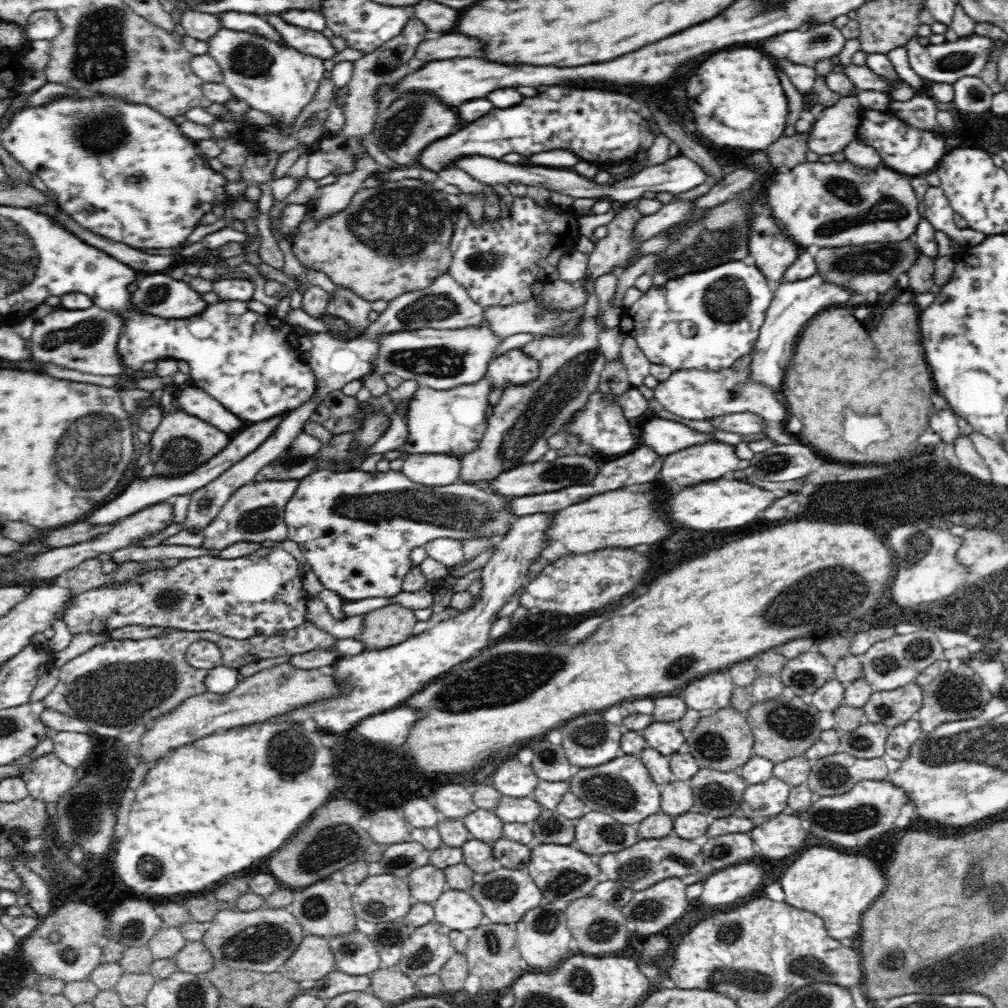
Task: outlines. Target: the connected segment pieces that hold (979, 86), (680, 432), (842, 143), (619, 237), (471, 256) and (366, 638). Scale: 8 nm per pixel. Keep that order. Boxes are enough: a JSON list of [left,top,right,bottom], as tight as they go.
[[953,76,993,114],[637,415,720,457],[807,95,864,154],[587,208,642,280],[449,197,580,307],[354,604,417,652]]

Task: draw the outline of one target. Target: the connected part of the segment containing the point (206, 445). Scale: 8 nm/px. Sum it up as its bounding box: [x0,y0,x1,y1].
[150,408,231,477]

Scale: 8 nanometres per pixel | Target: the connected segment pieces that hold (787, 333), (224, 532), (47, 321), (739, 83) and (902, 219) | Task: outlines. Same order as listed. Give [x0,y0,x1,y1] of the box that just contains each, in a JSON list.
[[751,273,852,390],[201,479,299,550],[32,305,132,376],[686,45,788,150],[765,159,921,251]]

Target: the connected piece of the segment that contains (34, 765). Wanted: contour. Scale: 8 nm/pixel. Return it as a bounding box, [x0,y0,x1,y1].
[23,752,75,804]

